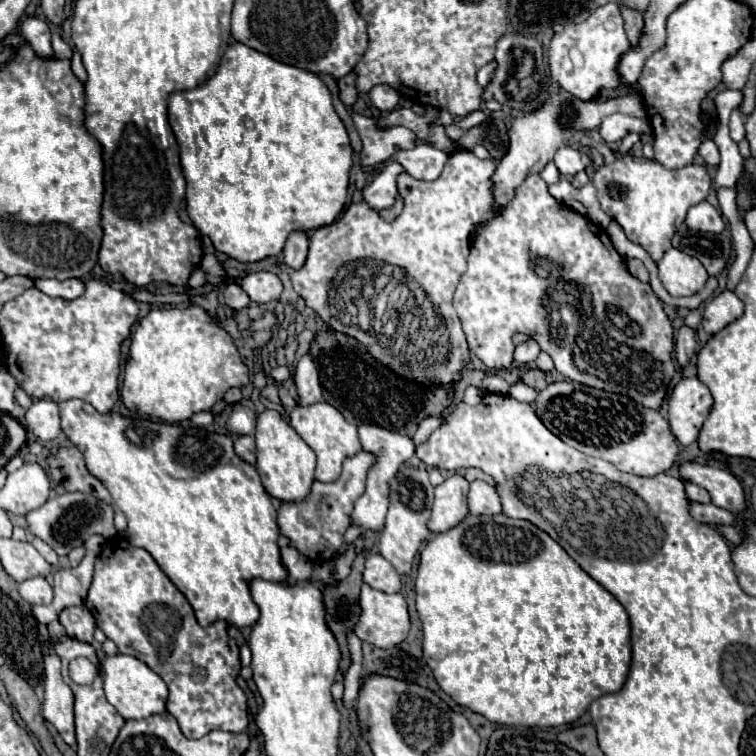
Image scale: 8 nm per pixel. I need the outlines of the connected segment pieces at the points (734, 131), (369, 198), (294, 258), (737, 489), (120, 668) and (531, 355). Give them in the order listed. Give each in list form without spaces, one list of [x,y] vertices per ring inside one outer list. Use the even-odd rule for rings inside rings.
[[[739,106],[731,112],[731,120],[729,120],[729,136],[733,142],[741,142],[745,138],[745,126],[743,126],[743,118],[741,118],[741,110]]]
[[[389,160],[389,162],[385,164],[385,168],[377,172],[375,180],[373,180],[369,186],[363,188],[363,192],[361,192],[363,202],[365,202],[369,208],[377,210],[377,212],[381,212],[383,208],[389,208],[389,206],[395,202],[397,176],[403,174],[403,172],[405,172],[405,170],[403,170],[403,166],[401,166],[399,162]]]
[[[295,230],[289,234],[287,244],[283,248],[283,262],[289,264],[291,268],[301,268],[307,260],[307,252],[309,252],[309,238],[305,230]]]
[[[681,462],[679,478],[705,488],[711,494],[711,502],[719,508],[741,512],[745,508],[745,494],[741,482],[727,470],[705,466],[699,462]]]
[[[117,654],[117,656],[103,656],[101,666],[105,672],[105,696],[125,720],[143,720],[153,714],[165,712],[165,700],[169,696],[167,684],[145,662],[137,660],[135,656]]]
[[[531,338],[531,340],[527,340],[527,342],[523,342],[523,344],[519,344],[517,348],[515,348],[515,354],[513,354],[513,360],[519,364],[519,366],[525,366],[525,364],[531,364],[537,356],[539,356],[539,344]]]

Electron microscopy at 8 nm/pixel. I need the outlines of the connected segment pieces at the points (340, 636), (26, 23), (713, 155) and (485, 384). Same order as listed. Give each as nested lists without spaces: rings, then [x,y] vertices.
[[[361,552],[355,562],[353,562],[353,570],[351,574],[339,582],[337,588],[329,590],[323,588],[323,598],[325,598],[325,608],[327,608],[327,624],[331,628],[331,632],[335,634],[341,652],[345,654],[343,662],[347,660],[347,632],[351,630],[351,626],[355,626],[357,618],[359,618],[359,588],[363,584],[361,576],[363,576],[363,562],[365,562],[365,552]]]
[[[29,16],[21,22],[21,34],[27,40],[27,44],[41,56],[41,58],[51,58],[53,48],[51,48],[51,30],[45,20],[37,16]]]
[[[705,138],[705,140],[701,142],[701,146],[699,146],[699,154],[703,156],[703,160],[705,160],[707,164],[719,164],[719,150],[717,150],[717,146],[715,146],[713,140]]]
[[[487,374],[481,382],[481,390],[487,394],[487,392],[493,392],[493,394],[507,394],[509,392],[509,384],[505,380],[501,380],[497,374]]]

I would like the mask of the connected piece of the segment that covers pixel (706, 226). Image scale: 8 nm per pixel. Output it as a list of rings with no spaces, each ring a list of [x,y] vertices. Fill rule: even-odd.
[[[701,202],[701,204],[693,206],[687,212],[685,224],[687,224],[689,230],[695,230],[695,232],[721,234],[725,230],[725,222],[723,222],[721,214],[709,202]]]

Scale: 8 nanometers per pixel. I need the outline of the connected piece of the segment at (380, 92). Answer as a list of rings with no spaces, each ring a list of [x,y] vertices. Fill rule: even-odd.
[[[373,86],[369,92],[369,98],[373,106],[379,108],[381,112],[391,112],[393,108],[397,108],[397,102],[399,102],[399,94],[391,90],[391,86]]]

